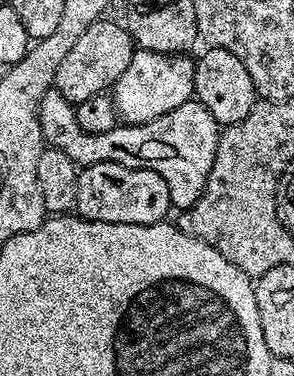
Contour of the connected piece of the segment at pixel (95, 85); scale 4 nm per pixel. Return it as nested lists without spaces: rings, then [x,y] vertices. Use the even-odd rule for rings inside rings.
[[[102,19],[91,23],[83,35],[75,42],[75,47],[67,51],[63,63],[59,63],[59,71],[55,71],[53,80],[55,88],[74,106],[83,103],[83,99],[91,99],[91,95],[99,95],[112,90],[113,84],[127,71],[135,52],[135,42],[129,30],[120,20]]]

